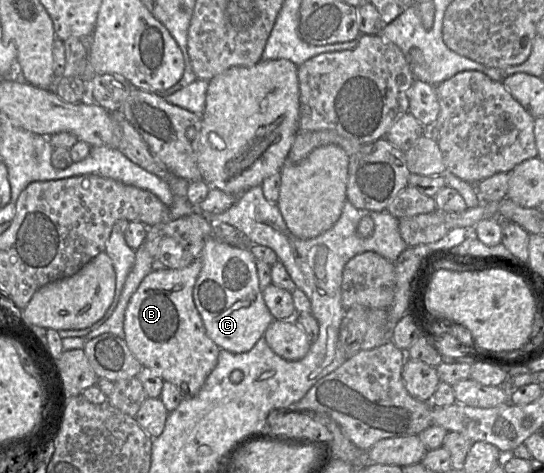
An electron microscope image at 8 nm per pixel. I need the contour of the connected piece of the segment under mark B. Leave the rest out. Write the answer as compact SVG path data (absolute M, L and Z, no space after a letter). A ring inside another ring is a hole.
M200 257L181 269L158 269L150 271L141 281L127 305L124 317L124 340L144 367L151 369L164 381L176 385L183 398L198 394L207 377L218 362L218 347L206 334L201 316L193 301L193 287L202 268Z

